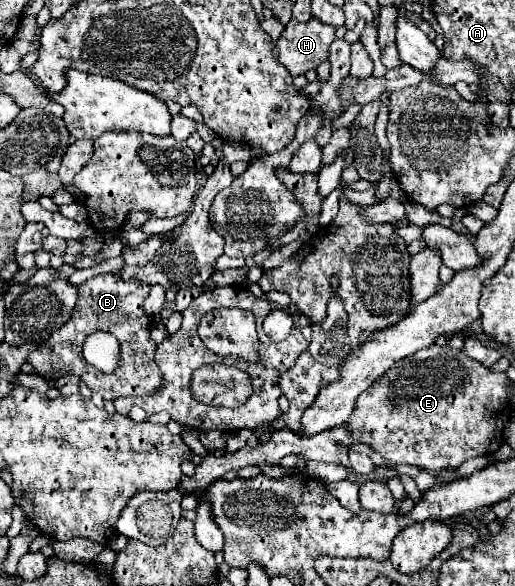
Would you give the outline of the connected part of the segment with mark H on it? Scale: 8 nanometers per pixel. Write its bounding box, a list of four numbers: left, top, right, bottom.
[277,18,333,76]

